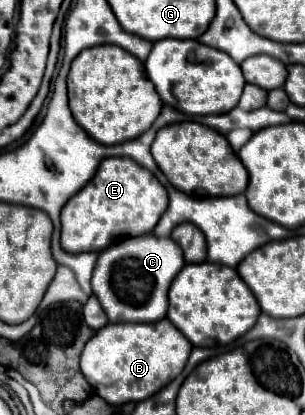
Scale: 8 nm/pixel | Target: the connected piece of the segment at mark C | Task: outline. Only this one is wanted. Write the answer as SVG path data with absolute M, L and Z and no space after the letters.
M153 233L123 239L99 253L93 269L93 295L101 301L109 323L153 323L165 317L167 291L173 277L185 265L181 247L169 237L155 237Z

